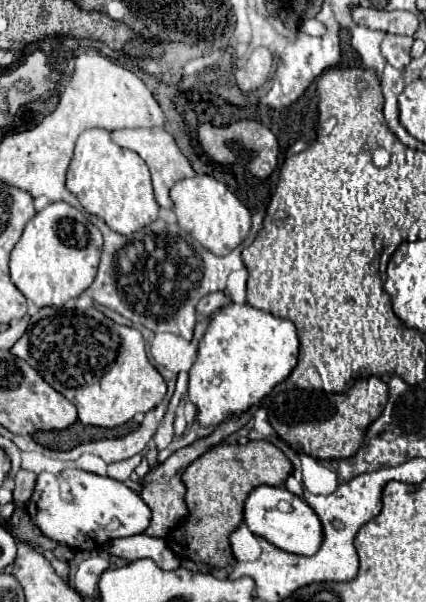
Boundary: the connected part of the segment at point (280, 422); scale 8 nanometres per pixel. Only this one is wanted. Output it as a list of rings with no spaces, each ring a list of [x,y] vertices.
[[[381,377],[359,379],[345,393],[293,389],[279,393],[269,403],[269,421],[279,437],[297,453],[305,453],[315,459],[347,459],[359,451],[367,427],[383,411],[387,395],[389,387]]]

